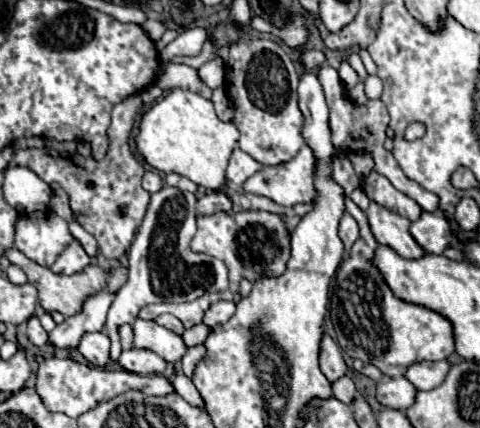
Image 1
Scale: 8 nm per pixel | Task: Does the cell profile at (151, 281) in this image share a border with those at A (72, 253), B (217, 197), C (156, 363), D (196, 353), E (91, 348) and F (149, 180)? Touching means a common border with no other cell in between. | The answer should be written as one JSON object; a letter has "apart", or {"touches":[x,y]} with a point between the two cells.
{"A":"apart","B":{"touches":[195,206]},"C":{"touches":[118,357]},"D":"apart","E":{"touches":[109,347]},"F":{"touches":[157,190]}}

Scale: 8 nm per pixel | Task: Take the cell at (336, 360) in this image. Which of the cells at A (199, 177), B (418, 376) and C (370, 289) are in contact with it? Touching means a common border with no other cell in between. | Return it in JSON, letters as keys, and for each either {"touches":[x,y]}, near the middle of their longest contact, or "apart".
{"A":"apart","B":"apart","C":{"touches":[340,347]}}

